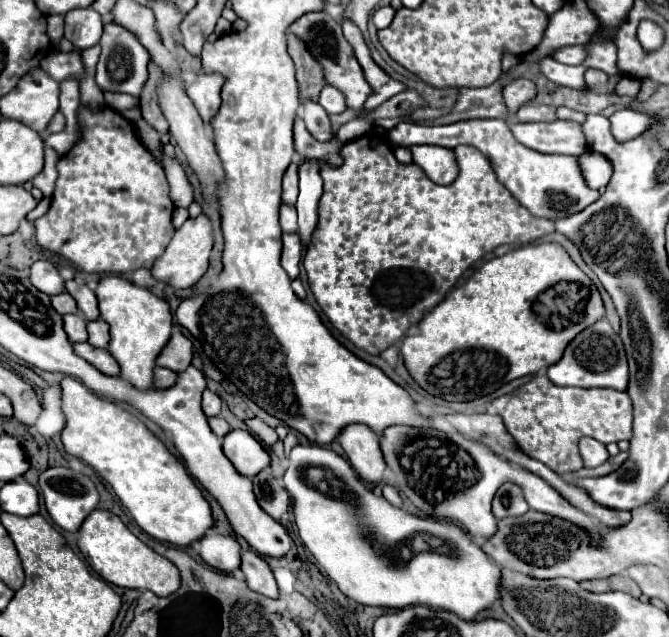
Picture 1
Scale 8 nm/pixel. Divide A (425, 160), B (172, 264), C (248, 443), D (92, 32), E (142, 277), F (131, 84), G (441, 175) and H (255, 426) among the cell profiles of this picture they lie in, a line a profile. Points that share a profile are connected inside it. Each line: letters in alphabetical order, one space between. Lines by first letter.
A G
B
C
D
E
F
H

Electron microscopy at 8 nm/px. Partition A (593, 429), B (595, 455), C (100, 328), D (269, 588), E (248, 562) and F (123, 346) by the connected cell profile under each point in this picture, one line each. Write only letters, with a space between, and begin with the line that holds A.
A
B
C
D E
F

